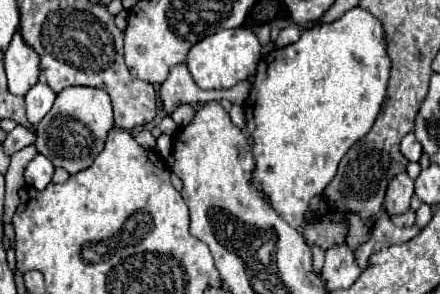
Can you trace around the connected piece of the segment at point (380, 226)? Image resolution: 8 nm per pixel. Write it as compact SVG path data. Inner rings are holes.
M381 212L381 214L375 218L375 226L373 226L373 230L371 230L369 240L355 250L355 256L357 256L359 266L363 266L363 268L365 268L365 266L371 266L369 258L371 258L375 252L379 252L379 250L383 250L383 248L389 248L389 246L393 246L393 244L405 244L405 242L409 242L411 238L415 238L419 232L421 232L421 228L419 228L417 224L415 224L415 226L407 226L407 228L397 228L397 226L393 226L393 222L389 220L389 216L387 216L385 212Z

